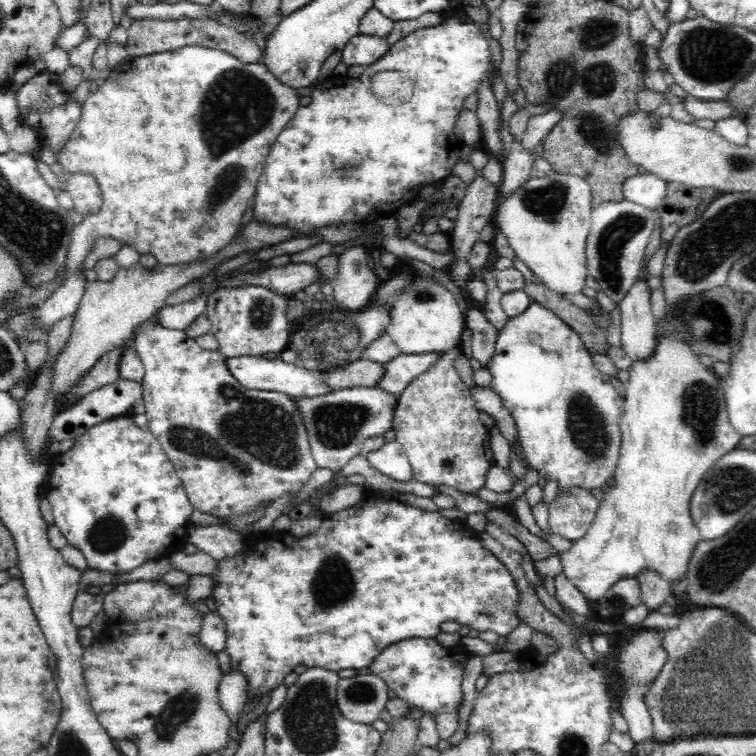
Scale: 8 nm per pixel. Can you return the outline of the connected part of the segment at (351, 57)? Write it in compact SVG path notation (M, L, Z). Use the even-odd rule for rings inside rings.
M360 34L353 36L343 48L341 69L353 64L360 64L364 68L376 63L382 54L388 50L389 43L384 36L375 34Z

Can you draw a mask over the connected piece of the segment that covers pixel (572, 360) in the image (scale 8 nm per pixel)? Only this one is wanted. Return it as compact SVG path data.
M534 301L500 329L495 350L496 354L485 368L492 375L489 387L500 397L516 423L516 440L509 443L513 456L526 468L537 470L545 482L556 481L557 494L578 487L588 492L592 488L602 489L614 476L619 459L623 397L612 387L610 376L592 362L578 333L546 306Z

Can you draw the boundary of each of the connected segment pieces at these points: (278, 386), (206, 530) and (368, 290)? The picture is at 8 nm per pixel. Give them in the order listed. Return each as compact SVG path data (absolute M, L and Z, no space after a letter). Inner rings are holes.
M239 356L227 358L226 367L230 374L242 386L252 390L274 391L294 397L322 396L330 392L330 386L322 381L322 373L306 370L297 364L285 362L283 359L266 359L263 357Z
M222 524L190 525L187 530L188 543L208 554L216 562L236 558L244 548L244 537L238 531L226 530Z
M362 246L348 247L339 256L338 274L328 281L334 289L335 310L357 313L372 302L378 280L368 267L368 257Z

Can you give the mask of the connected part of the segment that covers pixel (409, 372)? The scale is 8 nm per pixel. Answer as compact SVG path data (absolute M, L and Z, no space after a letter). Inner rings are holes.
M400 354L398 358L384 364L384 374L376 386L399 398L405 386L408 386L419 374L428 370L432 363L438 360L439 355L441 354Z

